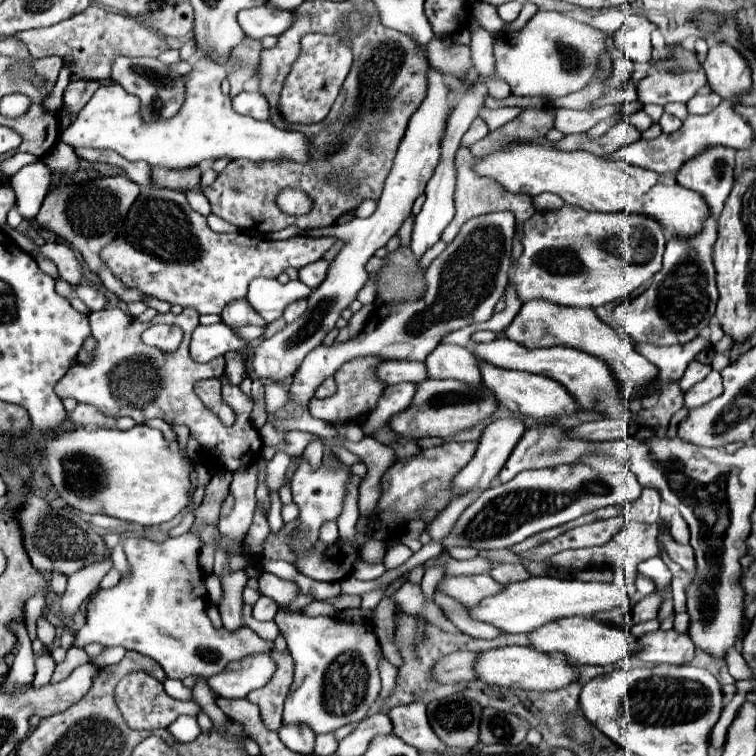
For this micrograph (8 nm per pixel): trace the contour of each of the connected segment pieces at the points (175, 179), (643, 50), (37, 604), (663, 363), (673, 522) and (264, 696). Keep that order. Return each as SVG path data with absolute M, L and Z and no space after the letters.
M154 167L152 177L154 183L160 187L170 187L170 189L196 189L200 185L200 167L186 167L186 169L166 169L166 167Z
M628 15L626 23L616 31L616 47L634 63L650 63L652 59L652 41L650 35L656 27L640 15Z
M34 595L26 601L24 605L24 619L26 619L26 629L30 639L36 639L36 621L42 617L42 609L46 607L46 599L44 595Z
M702 335L692 339L692 343L684 345L650 345L650 343L634 343L634 349L640 351L656 369L656 383L654 387L660 387L660 391L670 381L680 381L690 361L698 357L700 351L706 351L710 347L710 341L706 341Z
M676 511L674 515L672 515L672 519L670 519L670 533L672 533L672 537L676 539L676 541L680 541L680 543L688 543L688 525L684 523L684 519L682 519L682 515Z
M272 651L272 657L276 659L276 675L272 677L272 681L262 687L260 691L254 691L248 695L248 699L252 703L256 703L260 707L260 715L264 725L270 731L278 731L280 729L280 719L282 719L282 707L284 707L284 699L290 691L292 685L292 673L294 673L294 663L290 659L290 655L282 655Z

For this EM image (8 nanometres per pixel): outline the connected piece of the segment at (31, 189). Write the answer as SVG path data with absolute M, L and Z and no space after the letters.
M42 161L22 167L16 175L10 177L10 185L14 191L22 191L22 201L16 203L18 213L24 219L34 219L44 197L50 191L50 175L48 167L42 165Z

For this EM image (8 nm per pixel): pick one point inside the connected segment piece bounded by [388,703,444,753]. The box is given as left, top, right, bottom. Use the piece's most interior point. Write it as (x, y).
(410, 724)

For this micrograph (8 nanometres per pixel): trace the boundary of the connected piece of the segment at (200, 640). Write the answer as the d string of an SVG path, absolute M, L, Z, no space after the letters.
M184 533L174 539L166 539L162 543L152 543L148 539L128 539L124 541L124 551L128 557L130 573L120 579L120 583L112 589L100 589L96 595L88 599L86 605L86 623L74 637L74 647L84 647L90 643L100 643L104 647L122 645L126 649L134 649L142 655L152 657L160 663L170 679L186 679L188 675L202 675L212 677L220 673L230 661L242 659L252 653L270 651L272 643L260 639L250 627L242 627L240 631L224 631L214 629L206 614L208 605L204 575L198 565L198 555L202 551L202 541L192 535Z

